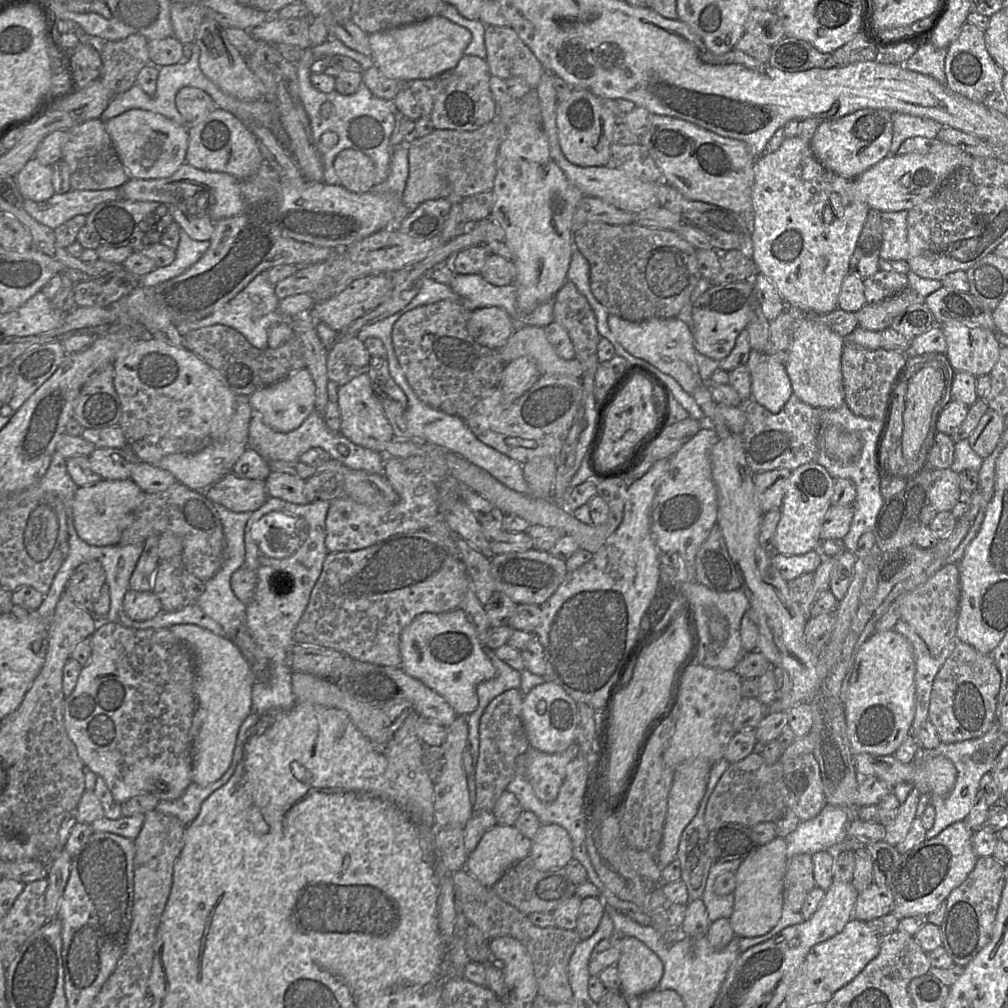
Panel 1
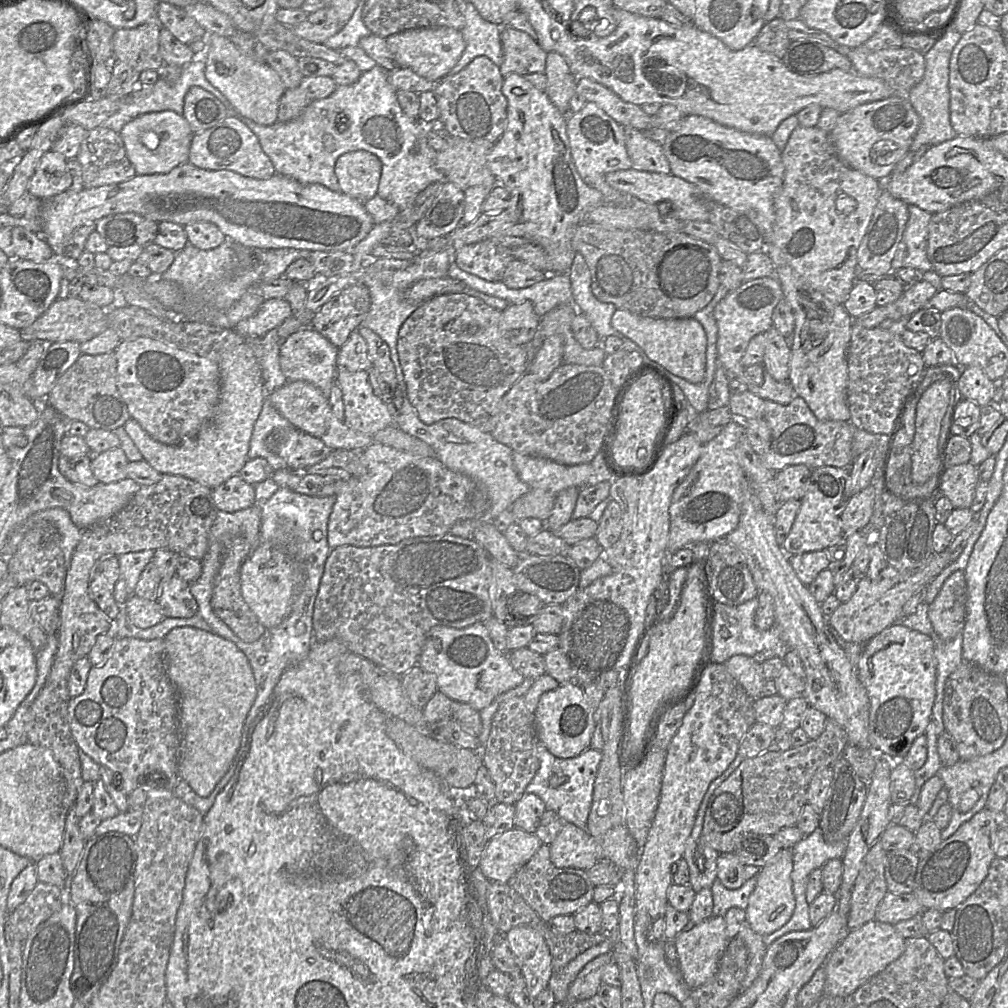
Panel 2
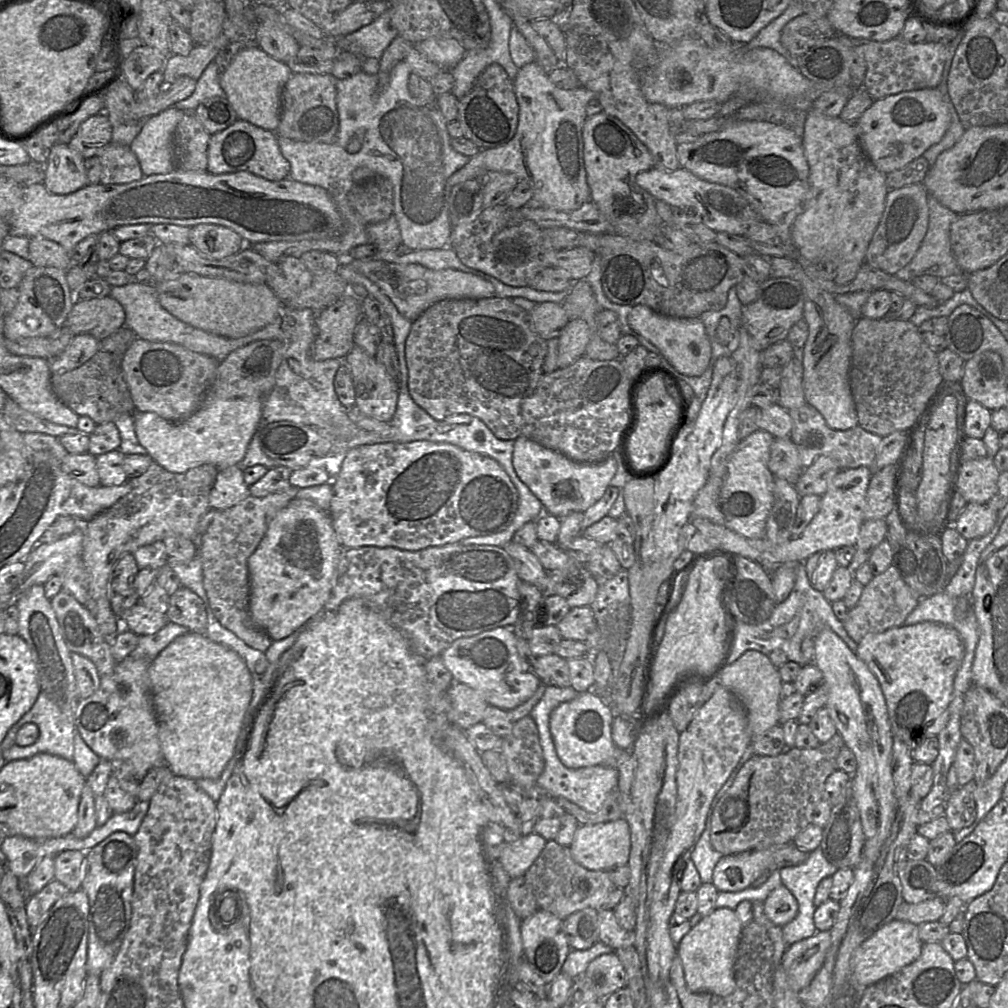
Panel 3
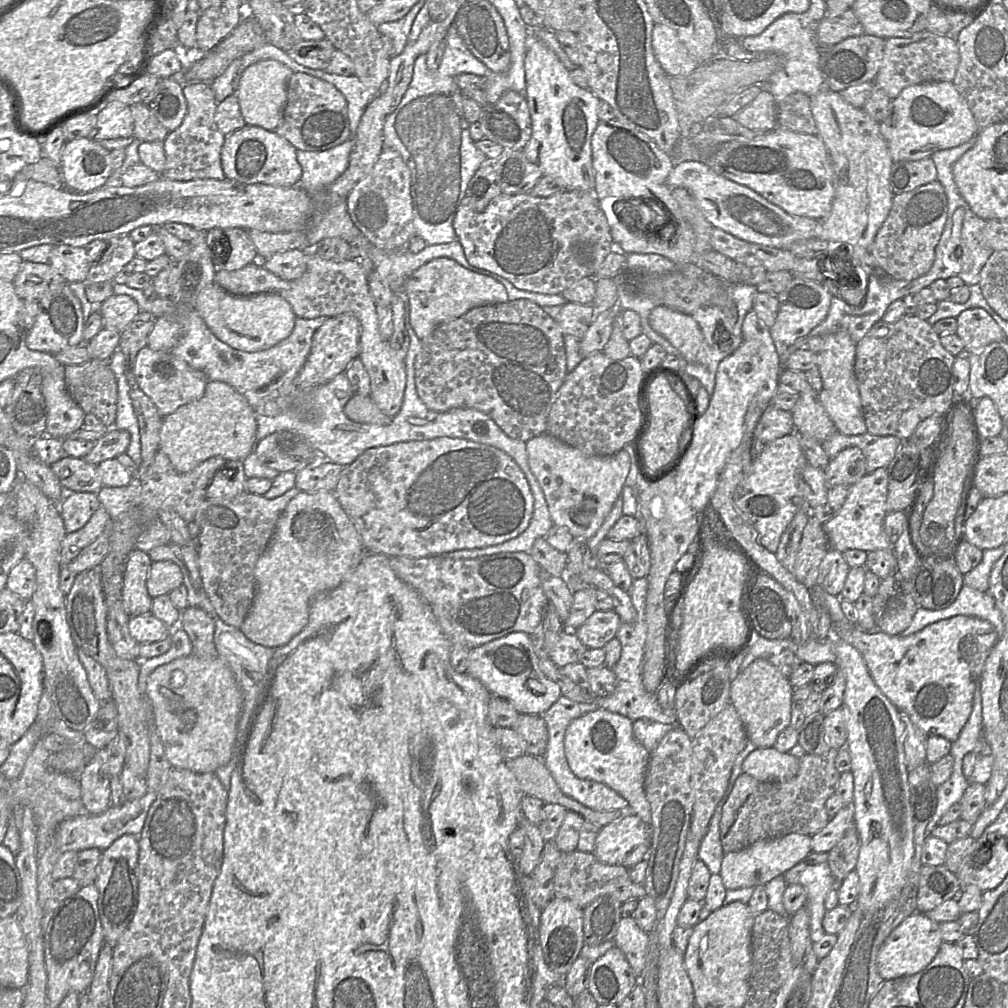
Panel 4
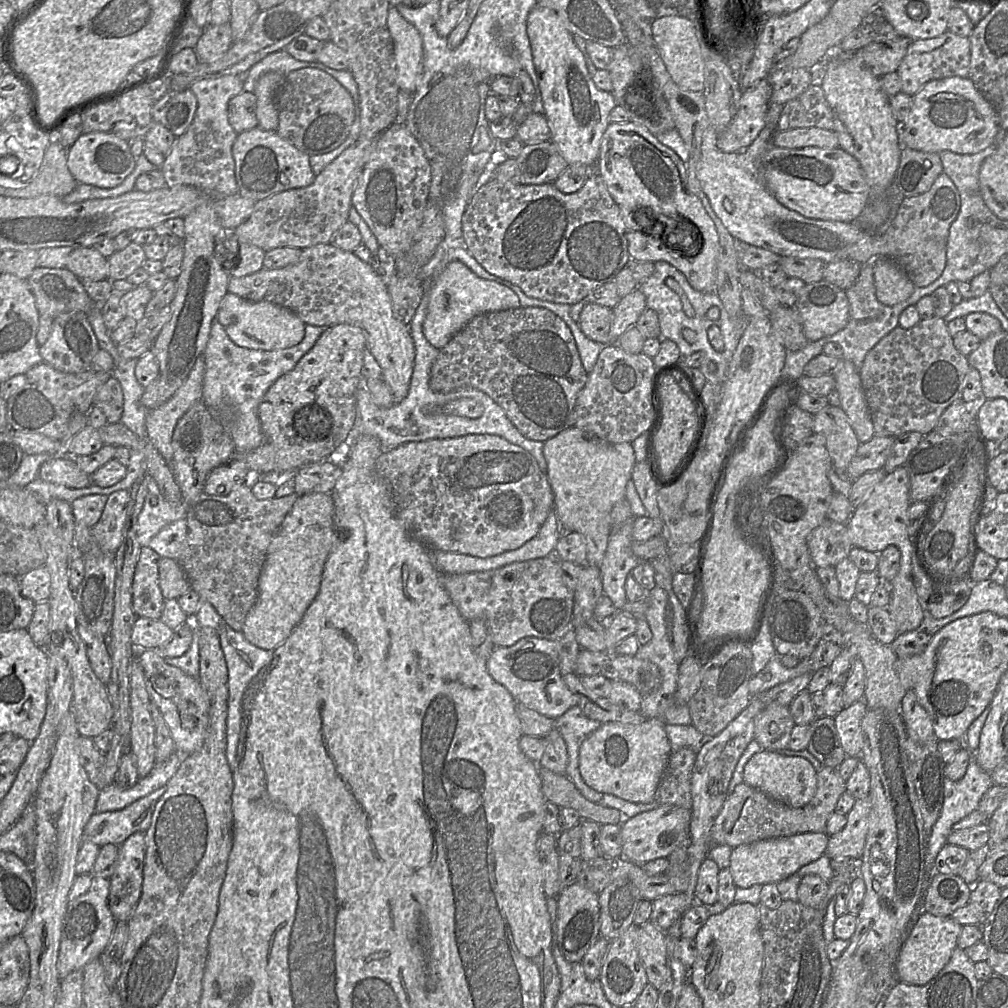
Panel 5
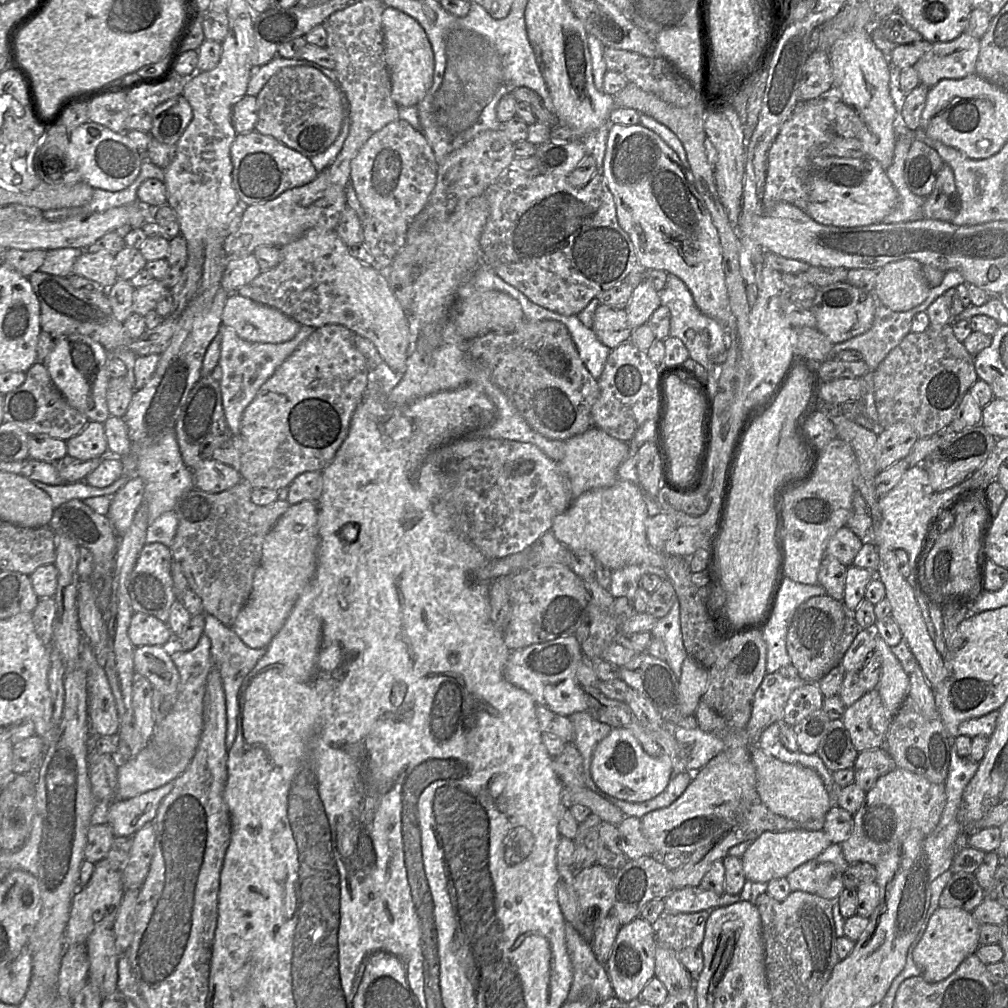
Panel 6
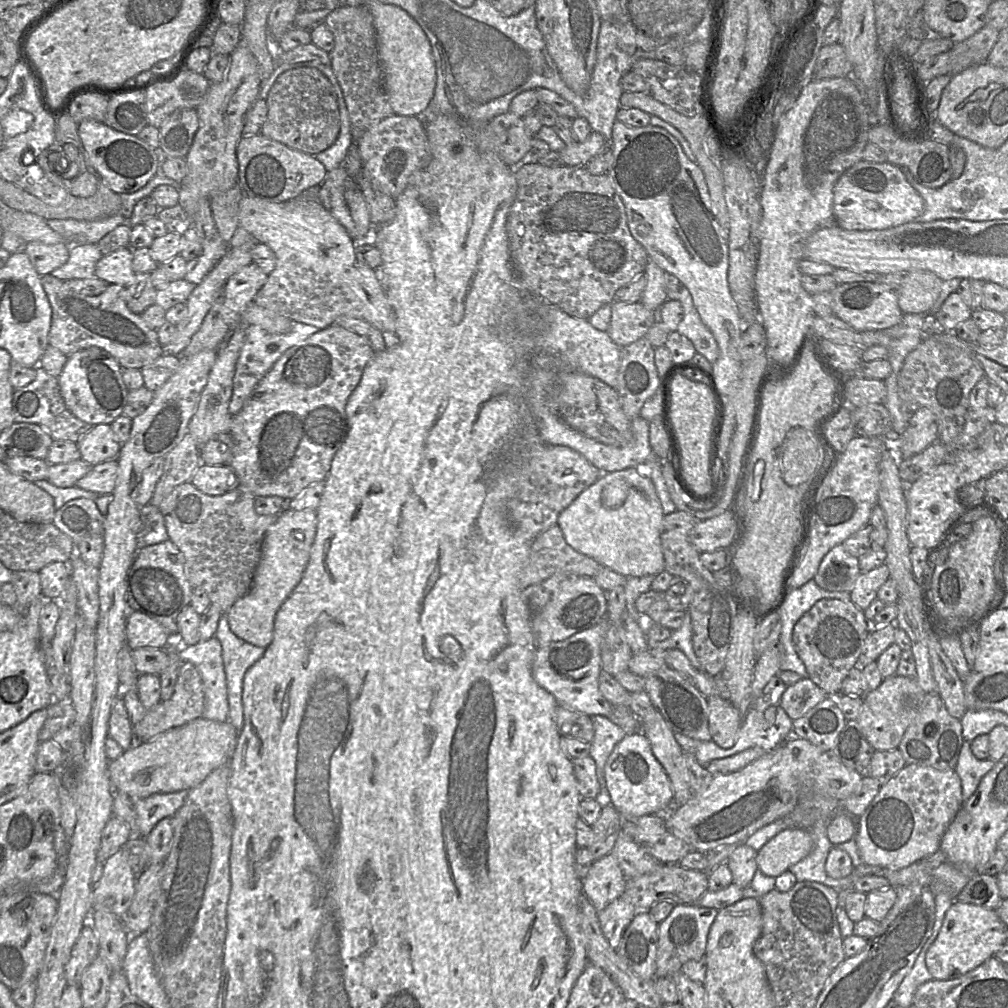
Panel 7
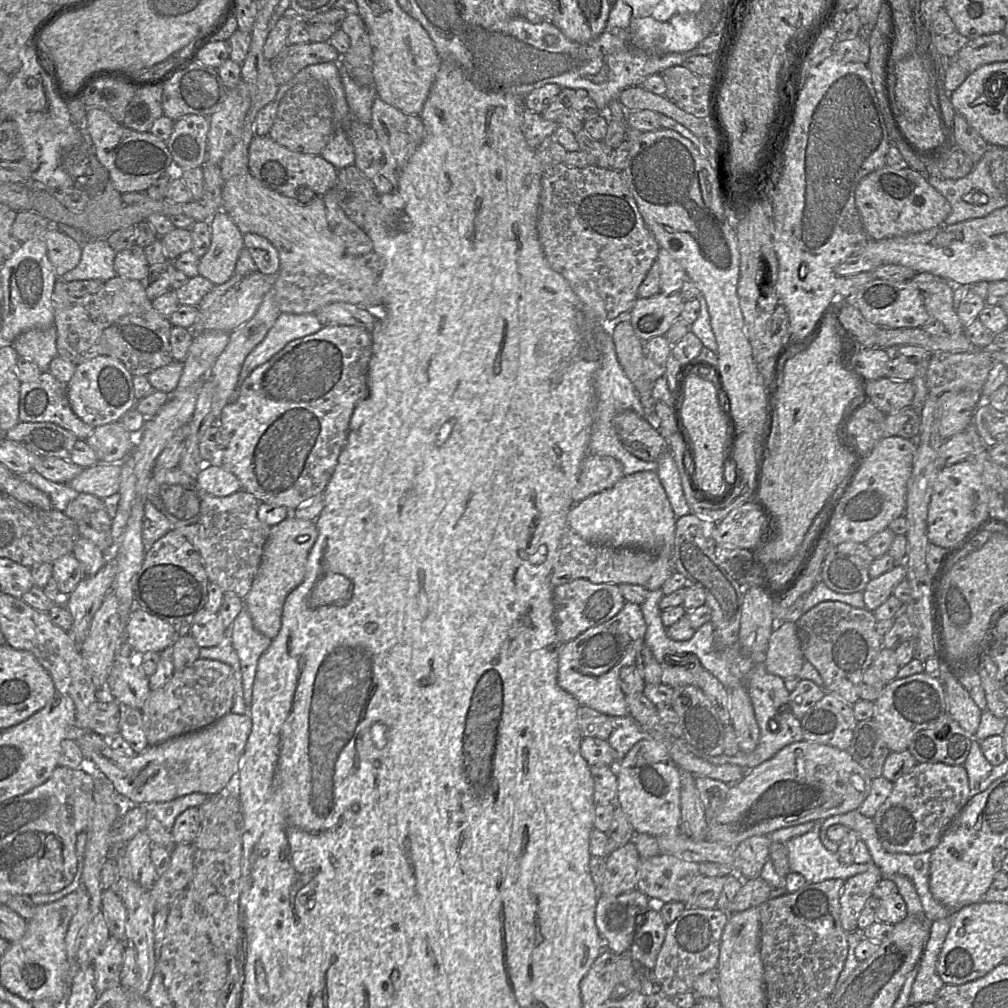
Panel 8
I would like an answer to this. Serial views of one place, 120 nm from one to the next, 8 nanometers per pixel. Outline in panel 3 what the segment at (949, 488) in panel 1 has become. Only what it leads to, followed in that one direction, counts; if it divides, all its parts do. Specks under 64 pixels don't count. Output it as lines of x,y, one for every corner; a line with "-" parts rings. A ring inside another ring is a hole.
991,457
966,460
951,475
953,493
959,492
968,503
987,503
998,492
999,476

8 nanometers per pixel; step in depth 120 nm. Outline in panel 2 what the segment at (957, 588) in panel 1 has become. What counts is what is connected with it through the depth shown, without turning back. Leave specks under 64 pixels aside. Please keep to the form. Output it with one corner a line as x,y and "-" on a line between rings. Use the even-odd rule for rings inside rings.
964,571
953,572
929,604
928,616
935,633
950,640
961,633
966,621
967,583

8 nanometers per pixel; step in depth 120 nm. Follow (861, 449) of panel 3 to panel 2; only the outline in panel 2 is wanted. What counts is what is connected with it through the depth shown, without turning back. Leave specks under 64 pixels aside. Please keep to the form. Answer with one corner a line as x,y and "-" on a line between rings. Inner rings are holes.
796,396
788,405
765,400
760,418
769,428
766,452
758,455
761,462
773,471
803,464
811,469
817,467
851,466
855,460
852,442
857,427
851,421
819,420
806,402

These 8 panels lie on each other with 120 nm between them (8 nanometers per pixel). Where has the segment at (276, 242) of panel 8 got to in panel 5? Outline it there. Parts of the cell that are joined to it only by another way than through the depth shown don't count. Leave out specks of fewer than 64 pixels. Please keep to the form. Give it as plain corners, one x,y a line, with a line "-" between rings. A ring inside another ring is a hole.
331,243
302,249
297,263
266,269
243,277
229,277
227,291
250,302
268,301
285,307
313,326
330,327
350,324
363,329
366,348
382,371
395,404
408,394
413,372
415,349
409,326
393,314
387,286
369,263
361,261
352,252
337,248

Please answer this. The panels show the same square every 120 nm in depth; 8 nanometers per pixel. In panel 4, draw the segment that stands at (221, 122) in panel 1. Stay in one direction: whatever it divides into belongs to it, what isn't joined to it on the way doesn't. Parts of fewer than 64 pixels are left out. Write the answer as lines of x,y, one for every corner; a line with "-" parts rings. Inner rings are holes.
246,124
225,137
221,149
221,165
226,178
244,184
262,183
278,187
299,185
302,167
297,161
297,149
285,138
259,126

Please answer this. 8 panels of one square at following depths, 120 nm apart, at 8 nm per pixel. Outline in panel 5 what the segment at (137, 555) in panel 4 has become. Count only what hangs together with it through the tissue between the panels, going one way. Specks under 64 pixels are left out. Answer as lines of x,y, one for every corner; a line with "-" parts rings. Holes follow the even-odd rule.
150,547
140,548
132,581
132,609
136,616
160,619
162,615
165,599
158,582
160,559

